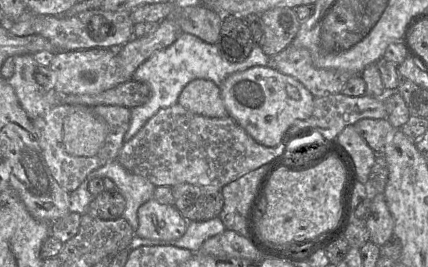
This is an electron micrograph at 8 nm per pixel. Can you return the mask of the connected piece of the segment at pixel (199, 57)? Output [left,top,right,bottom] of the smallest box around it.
[123,33,269,142]

